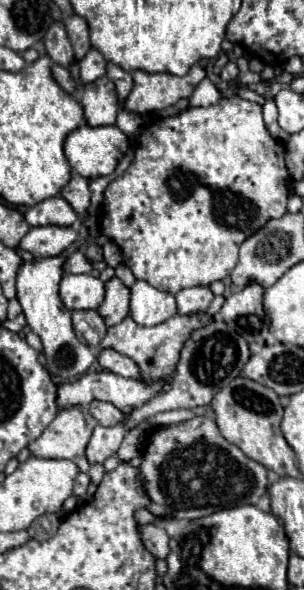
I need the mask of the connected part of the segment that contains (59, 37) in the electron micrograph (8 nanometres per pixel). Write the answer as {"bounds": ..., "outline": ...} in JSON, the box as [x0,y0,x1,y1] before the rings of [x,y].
{"bounds":[44,22,74,66],"outline":[[[52,22],[52,26],[48,28],[46,36],[44,36],[44,46],[48,56],[62,66],[70,66],[74,60],[74,52],[72,52],[72,44],[68,40],[66,28],[62,22]]]}

